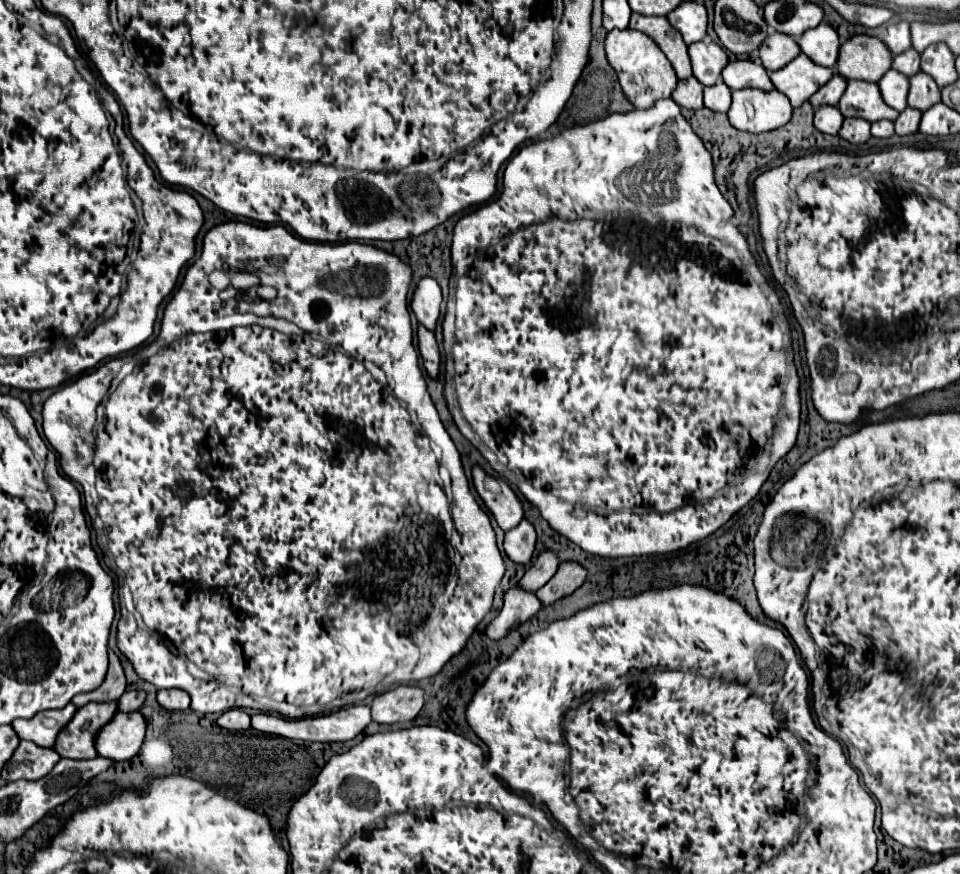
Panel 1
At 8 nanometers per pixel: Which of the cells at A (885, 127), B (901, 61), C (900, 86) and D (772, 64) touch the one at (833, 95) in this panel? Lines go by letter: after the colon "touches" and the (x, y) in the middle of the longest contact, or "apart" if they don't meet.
A: apart
B: apart
C: apart
D: apart

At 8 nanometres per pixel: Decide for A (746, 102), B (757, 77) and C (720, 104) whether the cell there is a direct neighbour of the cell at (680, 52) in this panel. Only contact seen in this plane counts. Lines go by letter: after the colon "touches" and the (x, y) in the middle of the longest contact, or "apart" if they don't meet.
A: apart
B: apart
C: apart

